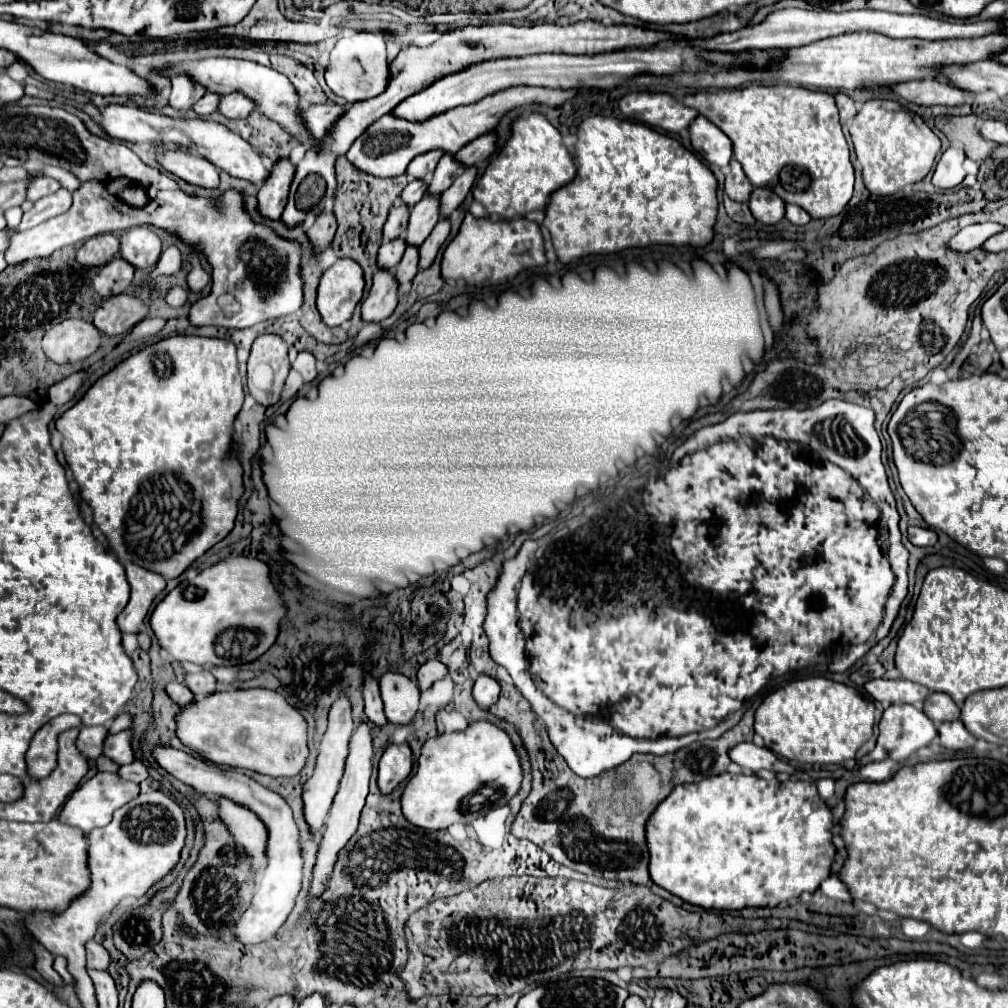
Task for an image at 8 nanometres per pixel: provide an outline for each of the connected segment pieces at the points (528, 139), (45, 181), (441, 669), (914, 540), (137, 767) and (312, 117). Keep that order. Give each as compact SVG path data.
M529 114L513 124L511 138L479 178L473 196L489 214L511 220L531 210L545 210L551 194L567 186L575 176L577 166L563 146L561 134L541 114Z
M37 176L37 178L31 178L29 186L27 186L27 200L29 202L37 202L39 198L47 196L47 194L53 194L55 190L59 190L61 184L59 180L55 178L49 178L49 176Z
M427 660L419 670L417 670L417 682L421 690L427 690L435 680L441 680L447 676L447 666L443 666L443 662L439 660Z
M909 526L909 540L915 546L933 546L937 542L937 534L929 528L919 528L919 526Z
M131 762L127 766L121 766L117 770L117 774L123 778L123 780L131 780L135 784L141 784L145 778L147 778L147 766L141 764L141 762Z
M317 104L303 110L303 118L307 128L313 132L315 138L325 138L329 134L329 128L335 126L335 122L343 116L345 106L339 104Z

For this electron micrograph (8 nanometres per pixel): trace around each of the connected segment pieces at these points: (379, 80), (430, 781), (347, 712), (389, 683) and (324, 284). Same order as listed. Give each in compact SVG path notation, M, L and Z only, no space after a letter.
M353 32L341 38L331 50L331 62L325 70L325 80L327 86L347 104L383 94L389 82L389 60L385 52L385 40L375 32Z
M473 722L463 732L441 734L423 744L417 772L403 788L401 810L417 828L443 830L457 822L471 822L475 812L491 804L493 808L507 804L519 784L521 766L509 736L489 722Z
M339 698L335 702L335 706L331 706L331 712L329 712L329 728L327 728L323 740L321 740L321 746L319 746L315 772L303 784L303 816L305 816L305 822L307 822L311 834L317 834L323 828L325 816L327 816L327 812L331 808L331 802L333 802L333 796L337 794L337 786L341 782L343 768L345 768L345 758L349 754L347 744L349 744L353 726L355 724L351 722L351 706L349 706L347 698Z
M387 672L379 678L379 690L387 720L391 724L409 724L419 710L417 682L403 674Z
M339 258L321 276L317 310L327 326L341 326L353 316L365 290L363 270L355 260Z

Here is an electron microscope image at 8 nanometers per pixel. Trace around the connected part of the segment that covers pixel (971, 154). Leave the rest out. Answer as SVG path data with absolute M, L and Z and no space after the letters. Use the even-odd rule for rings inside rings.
M975 114L969 116L953 116L949 120L949 126L945 128L945 134L951 142L961 142L965 148L967 158L975 162L983 162L989 158L991 150L997 146L991 140L985 140L979 132L979 118Z

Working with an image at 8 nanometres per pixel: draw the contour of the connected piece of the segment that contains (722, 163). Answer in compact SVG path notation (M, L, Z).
M699 116L689 126L689 134L693 148L701 158L705 158L709 164L715 164L719 168L729 166L729 160L733 156L733 144L729 136L723 134L715 124Z

